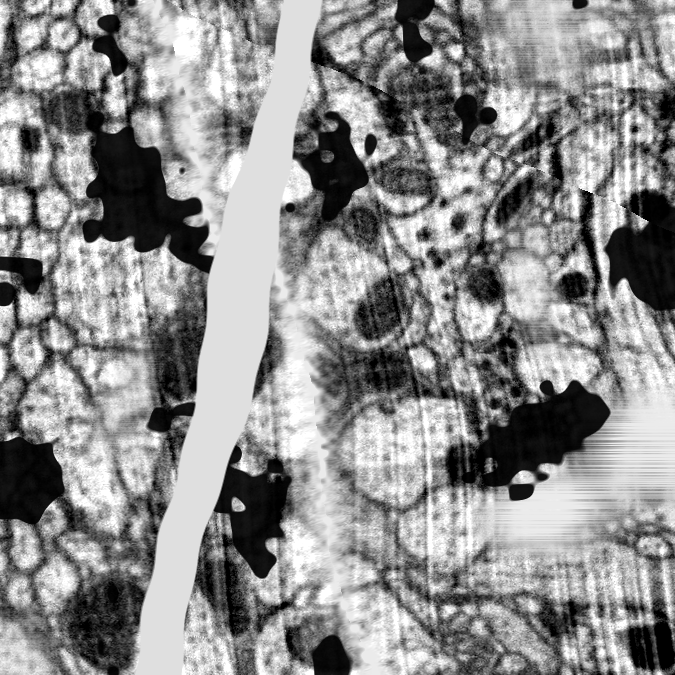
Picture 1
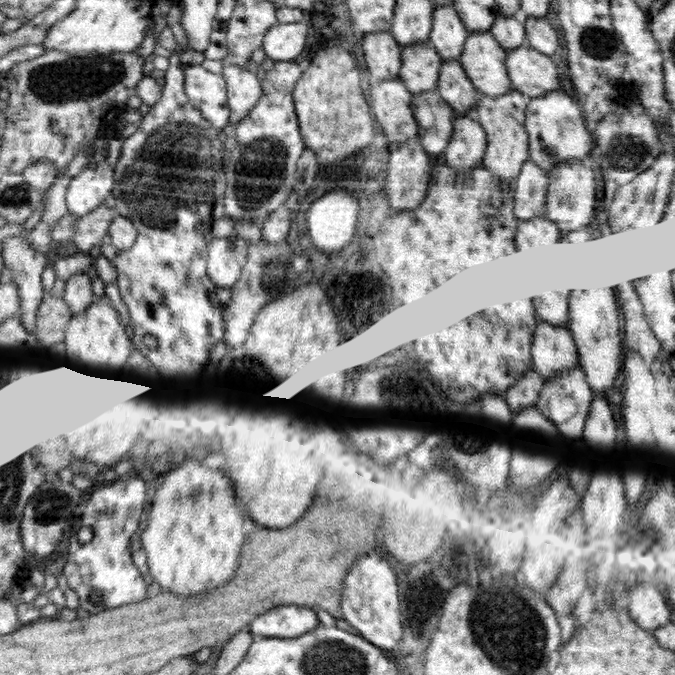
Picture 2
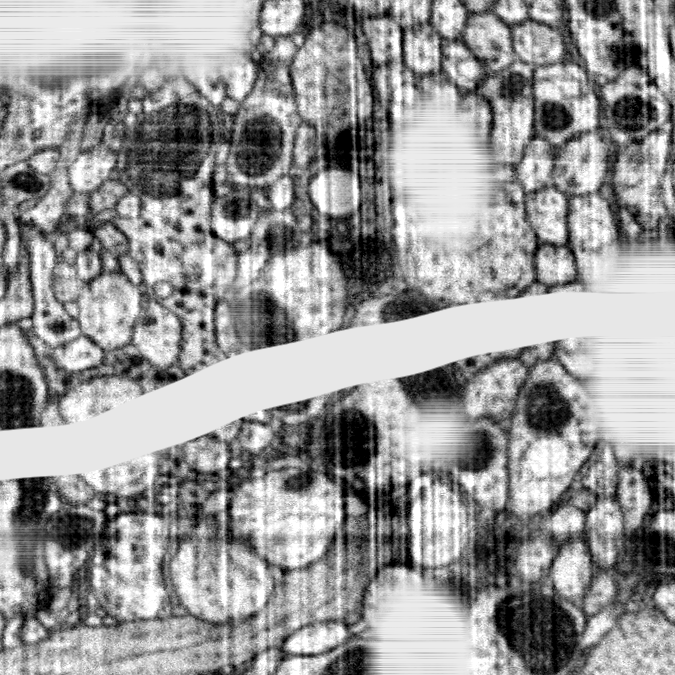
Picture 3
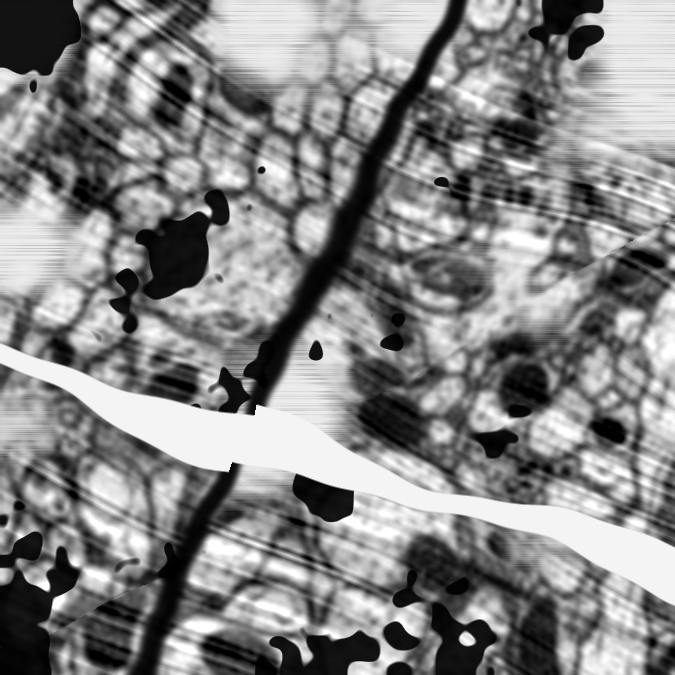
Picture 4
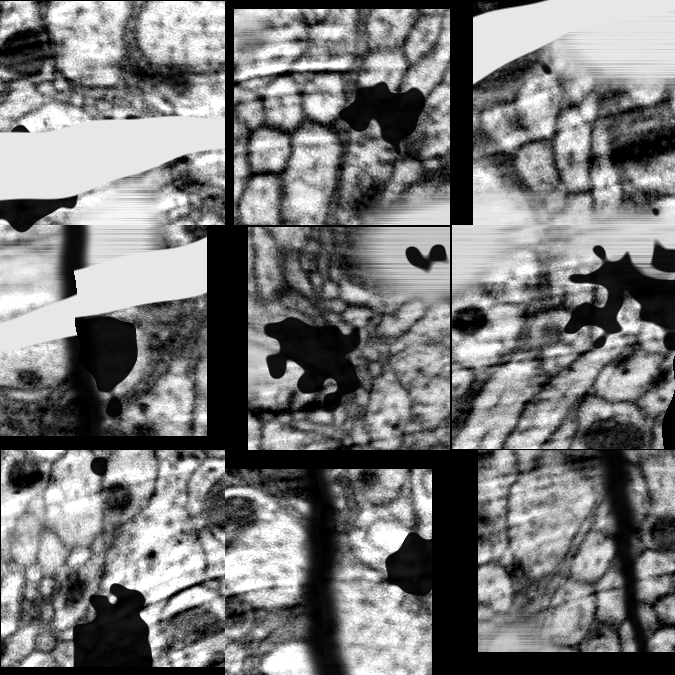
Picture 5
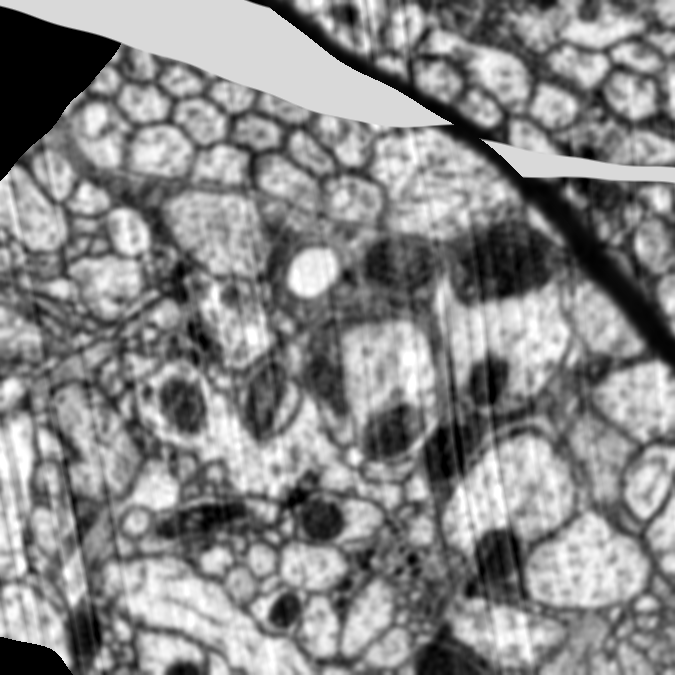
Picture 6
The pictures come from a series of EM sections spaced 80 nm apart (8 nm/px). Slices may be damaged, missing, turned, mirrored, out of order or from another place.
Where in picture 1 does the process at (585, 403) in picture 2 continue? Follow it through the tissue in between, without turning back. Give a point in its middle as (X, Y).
(28, 355)

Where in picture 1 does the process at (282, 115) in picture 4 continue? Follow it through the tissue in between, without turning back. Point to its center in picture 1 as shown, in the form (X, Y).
(120, 93)

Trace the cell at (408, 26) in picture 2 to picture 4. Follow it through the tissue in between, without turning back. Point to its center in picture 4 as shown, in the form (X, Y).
(355, 65)

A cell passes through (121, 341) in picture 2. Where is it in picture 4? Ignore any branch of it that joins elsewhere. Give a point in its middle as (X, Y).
(560, 430)

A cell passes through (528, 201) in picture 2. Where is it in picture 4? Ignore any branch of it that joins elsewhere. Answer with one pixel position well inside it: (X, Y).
(184, 175)

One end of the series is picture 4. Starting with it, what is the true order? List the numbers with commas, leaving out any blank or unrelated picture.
4, 6, 1, 5, 3, 2

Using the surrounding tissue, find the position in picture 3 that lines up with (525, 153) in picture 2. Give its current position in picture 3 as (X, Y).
(529, 118)

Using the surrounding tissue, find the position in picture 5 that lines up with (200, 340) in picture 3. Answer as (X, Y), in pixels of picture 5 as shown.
(172, 479)

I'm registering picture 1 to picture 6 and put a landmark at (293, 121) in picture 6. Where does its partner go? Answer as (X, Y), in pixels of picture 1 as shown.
(128, 115)

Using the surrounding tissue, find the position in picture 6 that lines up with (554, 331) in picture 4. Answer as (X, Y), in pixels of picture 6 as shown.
(275, 507)

